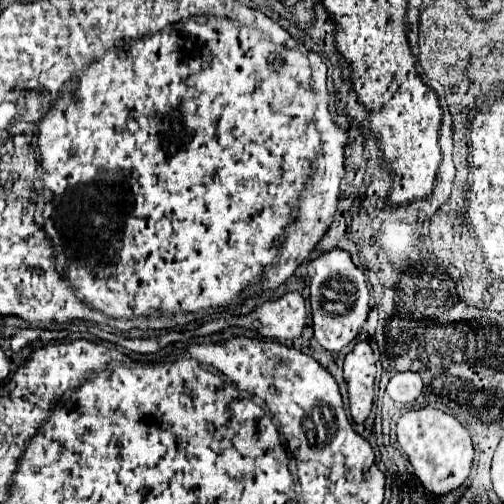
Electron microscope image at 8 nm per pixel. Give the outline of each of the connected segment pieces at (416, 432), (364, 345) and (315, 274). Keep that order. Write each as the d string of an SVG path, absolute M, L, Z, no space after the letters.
M432 407L410 409L398 419L396 435L398 435L398 445L408 455L414 467L416 477L430 493L434 495L450 493L468 479L474 457L472 437L468 429L462 427L460 421L456 421L456 417Z
M366 339L356 341L344 359L344 379L348 383L348 407L354 421L364 421L374 399L376 359Z
M334 247L312 259L308 265L310 277L310 305L312 305L312 329L314 339L328 351L338 353L350 341L358 337L368 315L368 289L362 271L352 263L348 251Z

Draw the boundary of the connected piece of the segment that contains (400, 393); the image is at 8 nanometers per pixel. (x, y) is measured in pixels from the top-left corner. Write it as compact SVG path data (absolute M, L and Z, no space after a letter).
M396 373L388 383L388 395L398 403L412 403L422 393L422 379L418 373Z

